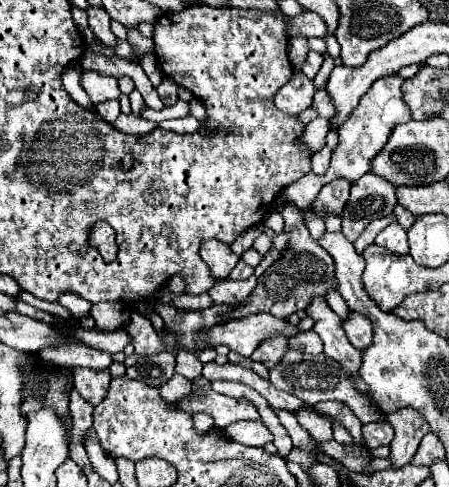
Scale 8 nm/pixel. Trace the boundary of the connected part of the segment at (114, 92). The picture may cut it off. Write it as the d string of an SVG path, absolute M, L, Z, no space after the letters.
M83 71L81 73L81 87L85 89L85 93L89 95L89 99L95 105L99 105L107 99L119 99L119 95L121 95L115 77L95 73L95 71Z

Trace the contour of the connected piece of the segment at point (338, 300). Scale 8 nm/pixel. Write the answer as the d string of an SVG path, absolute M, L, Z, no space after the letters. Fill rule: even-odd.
M329 293L329 297L327 297L327 303L329 303L329 307L345 321L347 317L349 317L349 307L347 307L347 303L345 303L345 299L339 295L339 293Z

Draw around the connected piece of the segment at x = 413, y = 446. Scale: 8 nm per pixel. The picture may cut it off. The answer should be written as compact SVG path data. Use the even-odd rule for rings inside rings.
M405 407L387 415L387 421L395 429L395 439L391 443L391 463L395 467L405 467L411 463L421 439L429 433L429 423L413 407Z

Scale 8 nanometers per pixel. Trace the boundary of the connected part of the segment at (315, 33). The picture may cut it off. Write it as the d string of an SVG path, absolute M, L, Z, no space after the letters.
M303 11L301 15L293 17L293 23L289 23L289 37L325 37L327 35L327 25L317 17L313 11Z

